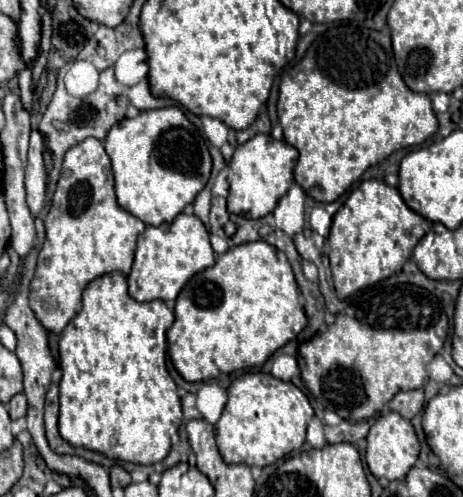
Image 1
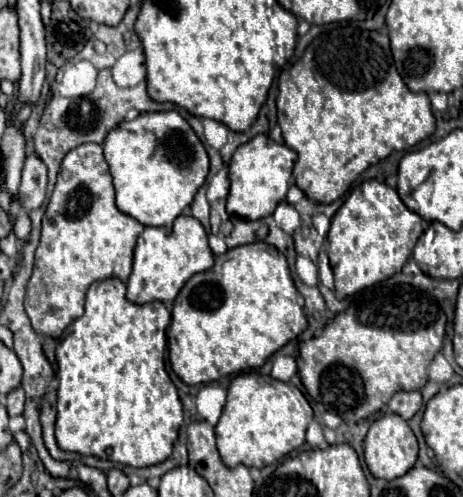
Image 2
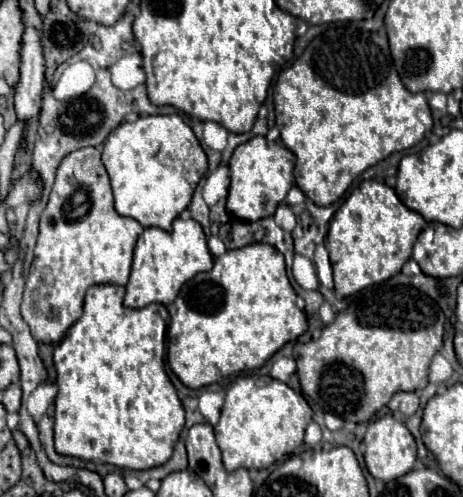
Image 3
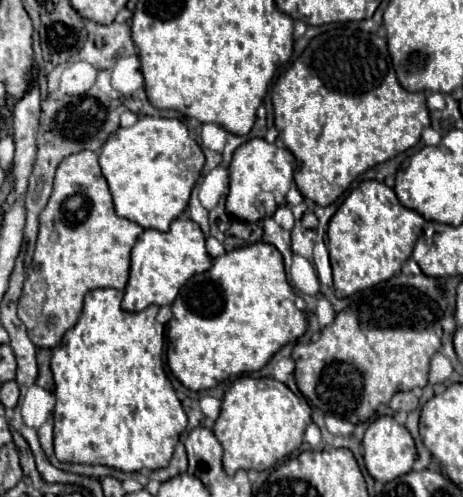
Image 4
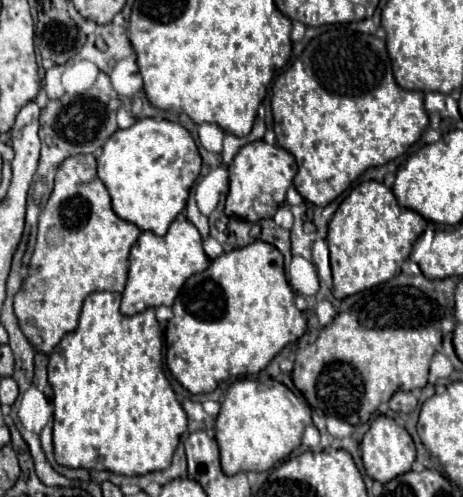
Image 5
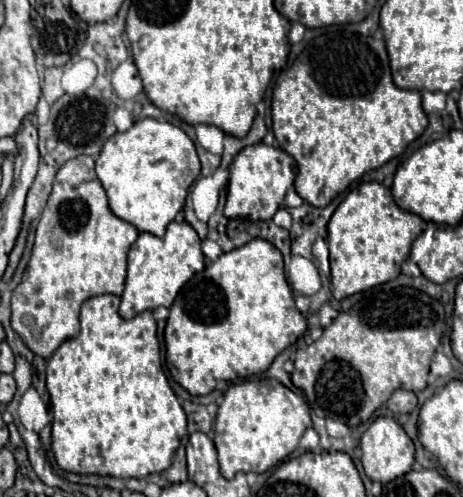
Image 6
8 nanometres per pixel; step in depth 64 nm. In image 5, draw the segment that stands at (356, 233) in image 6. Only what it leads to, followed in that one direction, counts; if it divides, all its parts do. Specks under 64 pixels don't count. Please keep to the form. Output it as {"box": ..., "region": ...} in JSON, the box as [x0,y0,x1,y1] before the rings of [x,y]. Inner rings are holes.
{"box":[328,182,426,300],"region":[[[360,182],[338,206],[328,226],[330,266],[334,296],[338,300],[364,292],[376,284],[394,278],[412,252],[412,244],[424,232],[426,220],[396,202],[396,196],[382,182]]]}

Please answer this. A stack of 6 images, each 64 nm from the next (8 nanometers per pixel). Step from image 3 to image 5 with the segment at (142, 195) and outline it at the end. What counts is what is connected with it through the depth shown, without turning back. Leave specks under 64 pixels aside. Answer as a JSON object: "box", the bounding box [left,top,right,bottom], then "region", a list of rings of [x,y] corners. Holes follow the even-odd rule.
{"box":[98,118,202,236],"region":[[[140,118],[134,126],[116,130],[98,156],[98,176],[112,196],[114,212],[140,230],[150,230],[158,236],[164,236],[170,222],[186,208],[200,168],[202,158],[188,130],[162,118]]]}

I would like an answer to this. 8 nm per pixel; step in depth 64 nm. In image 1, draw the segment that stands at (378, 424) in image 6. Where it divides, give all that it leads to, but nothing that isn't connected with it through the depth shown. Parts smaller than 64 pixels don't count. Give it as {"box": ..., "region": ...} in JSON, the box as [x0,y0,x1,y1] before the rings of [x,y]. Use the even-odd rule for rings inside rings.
{"box":[366,412,420,480],"region":[[[388,412],[384,416],[380,416],[370,432],[368,432],[368,446],[366,446],[366,464],[370,468],[370,472],[376,478],[386,478],[386,480],[404,480],[404,476],[408,474],[408,470],[414,466],[414,462],[418,460],[418,452],[420,452],[420,442],[416,438],[414,426],[410,424],[410,420],[402,418],[398,412]]]}

